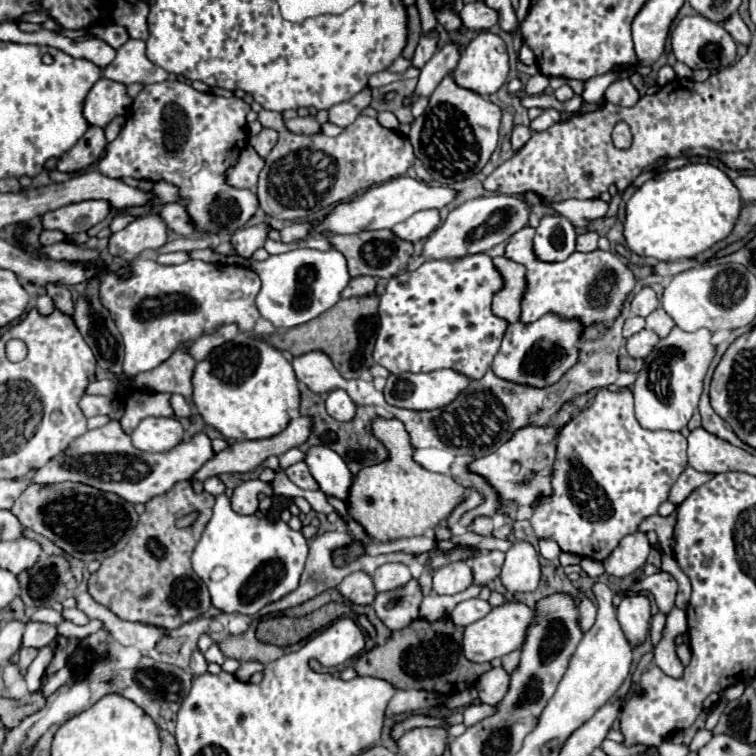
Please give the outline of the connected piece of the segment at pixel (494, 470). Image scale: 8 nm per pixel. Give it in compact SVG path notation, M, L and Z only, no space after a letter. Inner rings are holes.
M568 402L562 406L562 410L556 414L550 426L546 428L524 428L514 434L504 446L500 446L496 452L492 452L488 458L478 458L476 462L470 464L472 472L482 474L502 496L504 500L504 510L514 518L514 520L528 520L532 516L532 502L540 494L548 494L548 474L552 472L554 464L554 452L556 452L556 438L558 430L572 420L582 408L578 408L574 402ZM512 462L520 464L520 472L512 472Z

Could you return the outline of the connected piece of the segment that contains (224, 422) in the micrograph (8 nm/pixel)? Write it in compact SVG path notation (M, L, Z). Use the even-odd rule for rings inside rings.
M252 336L242 346L224 344L220 350L212 350L204 362L196 364L192 384L200 416L228 440L272 438L300 408L300 388L292 364L272 344Z

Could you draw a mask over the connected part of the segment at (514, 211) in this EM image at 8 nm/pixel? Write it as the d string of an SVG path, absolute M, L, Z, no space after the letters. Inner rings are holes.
M500 194L500 196L482 196L476 200L468 200L456 210L452 210L448 218L444 220L444 224L426 238L420 256L414 256L406 264L406 270L416 270L428 260L458 260L468 254L486 252L494 248L496 244L508 240L520 228L524 228L528 222L528 216L530 216L530 210L524 198Z

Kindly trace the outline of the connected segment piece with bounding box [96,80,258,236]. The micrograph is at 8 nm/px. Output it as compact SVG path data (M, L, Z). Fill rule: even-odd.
M186 82L148 84L134 98L120 134L106 144L106 156L96 162L96 170L108 178L136 178L152 182L170 182L178 188L178 198L186 200L184 208L198 232L232 236L258 210L258 196L248 188L234 188L226 182L226 170L236 166L240 152L248 144L246 114L250 106L240 98L222 98L210 92L198 92Z

